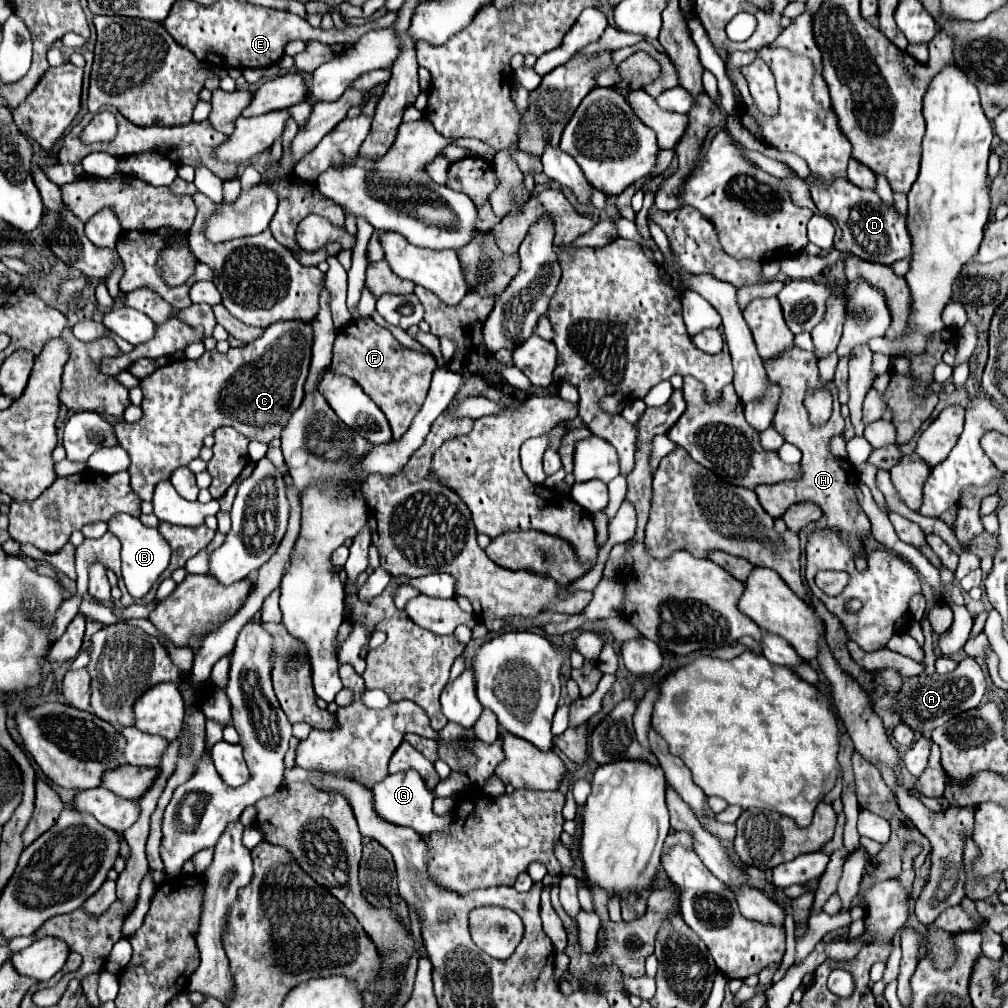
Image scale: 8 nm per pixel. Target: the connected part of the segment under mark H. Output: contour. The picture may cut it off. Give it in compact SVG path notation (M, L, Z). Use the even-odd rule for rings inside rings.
M793 344L781 356L765 360L765 370L767 370L769 380L781 388L781 398L779 398L777 414L773 418L773 426L775 426L775 430L779 430L779 434L783 434L785 442L795 444L801 450L801 454L803 454L803 458L801 458L803 476L797 482L781 482L781 484L775 484L775 486L757 486L755 492L759 496L759 502L765 508L765 512L771 514L773 518L779 518L789 506L793 506L797 502L803 502L803 500L821 506L823 518L817 522L817 528L839 530L843 534L843 538L847 538L847 542L851 542L851 546L855 546L855 568L865 570L867 560L863 558L861 546L863 546L865 536L871 530L871 524L869 524L869 518L865 516L865 512L861 510L861 506L857 504L857 498L853 494L853 486L849 484L849 474L841 466L841 460L831 456L831 452L827 448L831 436L841 434L843 428L845 428L845 422L843 422L840 411L841 404L838 400L837 387L833 382L829 384L829 390L833 394L831 418L825 424L815 426L815 424L809 422L807 408L803 404L807 390L823 386L821 380L819 380L819 368L817 368L815 356Z

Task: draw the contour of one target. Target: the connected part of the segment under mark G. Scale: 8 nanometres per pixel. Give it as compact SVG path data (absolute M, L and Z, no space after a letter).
M405 770L397 774L389 774L383 782L375 784L373 788L373 798L375 798L375 810L379 812L381 818L385 818L391 824L397 826L409 826L419 834L431 834L431 832L447 832L449 824L453 820L451 814L447 816L435 816L433 814L433 800L435 792L425 786L423 778L415 770Z

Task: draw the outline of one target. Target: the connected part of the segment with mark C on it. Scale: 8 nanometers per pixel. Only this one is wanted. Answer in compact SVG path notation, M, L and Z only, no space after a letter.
M279 320L267 326L265 332L255 338L255 342L249 342L241 348L229 348L229 352L225 354L221 354L217 348L205 350L199 360L175 360L167 366L157 368L151 376L141 380L143 418L135 424L115 424L117 440L131 456L131 488L143 500L151 502L155 486L163 480L169 480L173 470L177 470L179 466L187 466L193 458L197 458L203 448L203 438L213 434L221 426L231 426L237 432L245 434L249 440L271 442L273 438L279 438L289 416L299 408L303 400L303 384L311 362L311 344L311 322Z

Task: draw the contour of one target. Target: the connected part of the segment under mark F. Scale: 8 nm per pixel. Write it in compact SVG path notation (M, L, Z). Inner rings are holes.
M361 318L341 330L333 346L331 370L353 378L357 384L361 384L363 390L367 390L373 402L377 402L377 406L387 416L395 440L409 430L411 420L421 410L429 390L433 368L435 360L431 356L401 346L395 336L387 328L377 326L373 318Z

